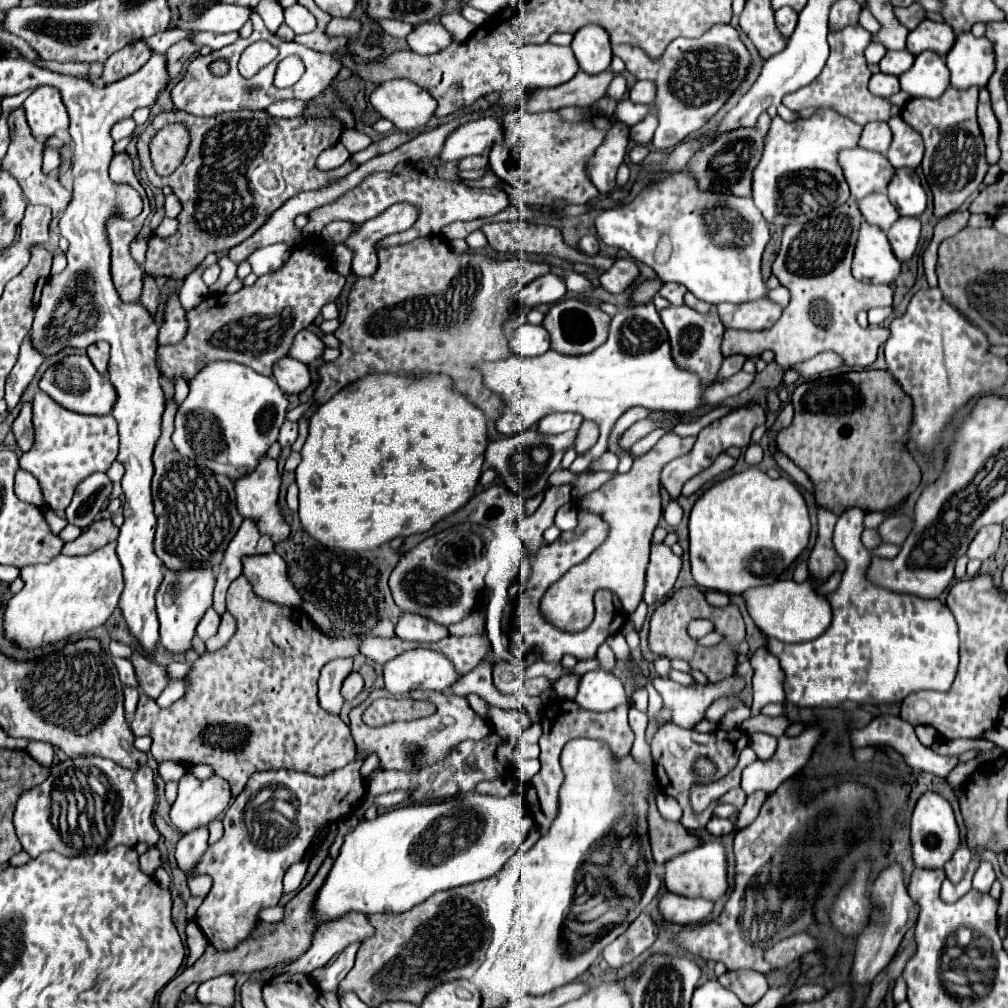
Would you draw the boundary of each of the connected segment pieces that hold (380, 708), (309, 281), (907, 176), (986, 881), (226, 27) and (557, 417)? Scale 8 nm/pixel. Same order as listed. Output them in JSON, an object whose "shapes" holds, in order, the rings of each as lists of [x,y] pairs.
{"shapes":[[[[382,698],[371,704],[363,715],[364,722],[372,727],[384,726],[398,720],[416,720],[436,712],[436,706],[424,700]]],[[[294,248],[288,264],[284,264],[282,272],[278,272],[276,276],[260,276],[254,286],[242,288],[236,294],[208,296],[200,306],[188,310],[186,312],[186,320],[188,320],[186,336],[178,344],[158,348],[160,372],[166,374],[170,380],[174,380],[180,374],[186,376],[186,380],[190,380],[210,360],[232,360],[232,362],[250,366],[258,374],[270,376],[272,364],[286,356],[288,344],[292,344],[294,336],[300,330],[304,330],[308,324],[312,324],[314,318],[320,314],[322,306],[328,302],[334,302],[344,286],[344,276],[334,272],[330,260],[322,254],[324,252],[320,252],[320,250]]],[[[898,168],[888,184],[888,198],[900,216],[920,216],[926,208],[926,192],[912,168]]],[[[982,862],[974,874],[974,888],[980,892],[990,892],[990,886],[994,882],[994,868],[990,862]]],[[[216,4],[210,10],[206,10],[198,20],[178,19],[177,25],[182,29],[208,30],[216,34],[224,32],[238,32],[246,20],[250,18],[250,8],[232,6],[232,4]]],[[[570,412],[550,414],[544,420],[540,420],[538,432],[562,434],[562,432],[568,432],[569,430],[578,430],[580,424],[582,424],[582,416],[580,414],[570,414]]]]}

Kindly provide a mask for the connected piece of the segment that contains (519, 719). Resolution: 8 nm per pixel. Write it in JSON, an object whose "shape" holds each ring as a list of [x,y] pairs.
{"shape":[[[488,706],[488,718],[492,720],[492,726],[500,738],[510,738],[512,742],[520,738],[522,730],[530,726],[530,716],[524,708],[520,710],[502,710]]]}

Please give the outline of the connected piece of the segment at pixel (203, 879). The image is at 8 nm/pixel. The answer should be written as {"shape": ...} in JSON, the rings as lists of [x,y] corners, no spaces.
{"shape":[[[198,874],[198,876],[188,880],[188,886],[190,886],[192,896],[206,896],[210,892],[210,888],[212,888],[212,880],[206,874]]]}

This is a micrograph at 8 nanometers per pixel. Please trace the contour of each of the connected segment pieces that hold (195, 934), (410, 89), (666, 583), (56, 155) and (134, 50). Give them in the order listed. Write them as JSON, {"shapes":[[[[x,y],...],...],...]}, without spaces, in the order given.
{"shapes":[[[[194,920],[188,922],[186,926],[186,936],[188,936],[188,948],[190,948],[190,958],[188,964],[192,964],[196,958],[200,958],[208,946],[208,938],[204,936],[204,932],[198,928],[198,924]]],[[[406,78],[378,84],[370,94],[370,102],[382,118],[390,120],[402,132],[424,128],[436,110],[436,100]]],[[[666,544],[650,546],[650,564],[646,570],[646,590],[642,600],[646,604],[654,604],[656,596],[666,596],[678,578],[682,568],[682,558],[676,556]]],[[[44,148],[44,172],[54,172],[60,166],[60,150],[58,148]]],[[[132,42],[128,44],[128,48],[112,54],[106,62],[104,62],[104,74],[102,74],[102,82],[104,84],[112,84],[116,80],[122,80],[134,72],[138,72],[148,58],[152,56],[150,48],[146,44]]]]}

